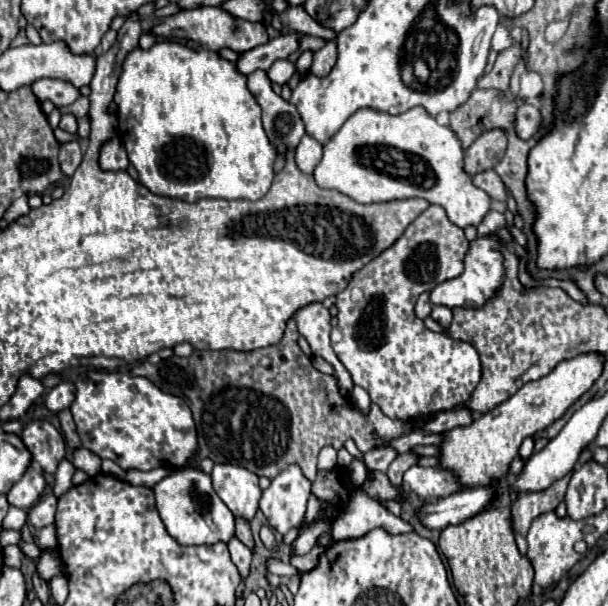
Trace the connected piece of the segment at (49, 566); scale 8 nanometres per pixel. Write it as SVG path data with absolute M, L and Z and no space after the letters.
M52 547L52 549L44 549L42 557L38 559L38 567L36 567L36 569L38 569L40 577L46 579L46 581L50 581L50 579L56 577L56 575L66 575L64 561L60 559L60 553L58 553L56 547Z

